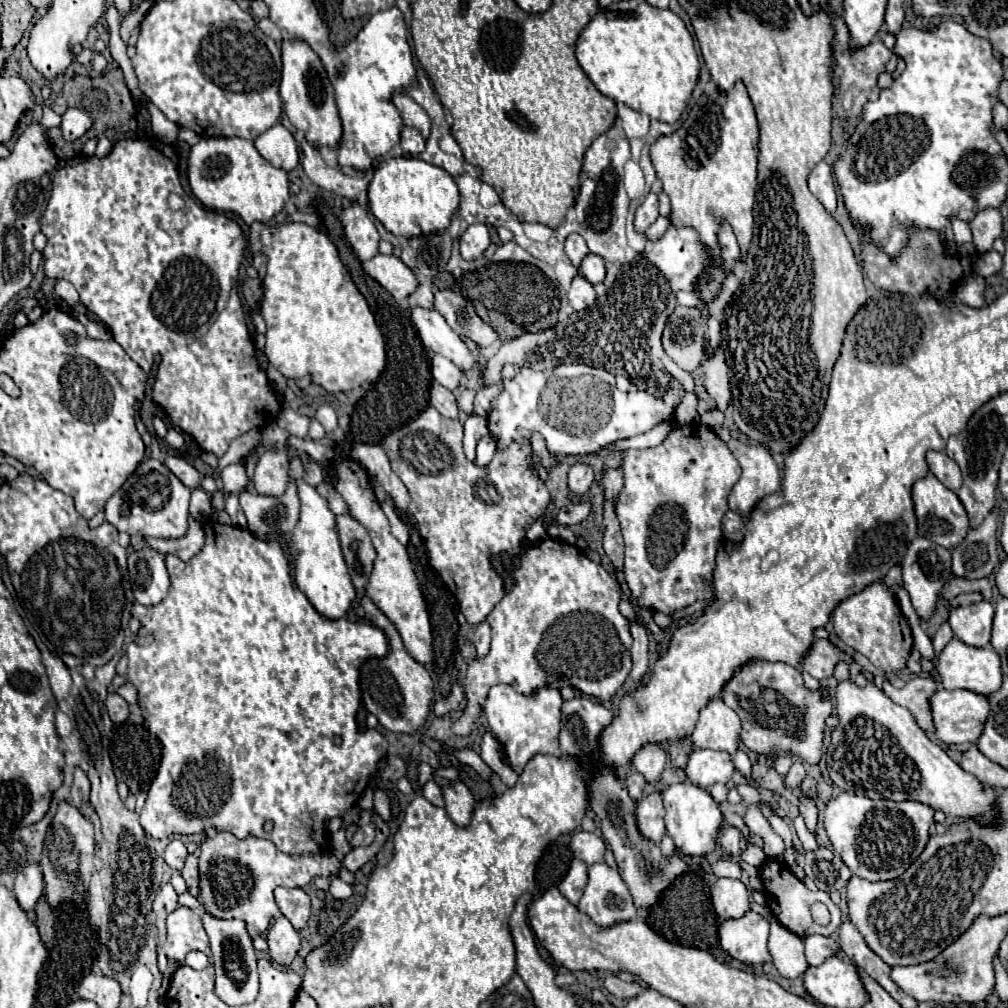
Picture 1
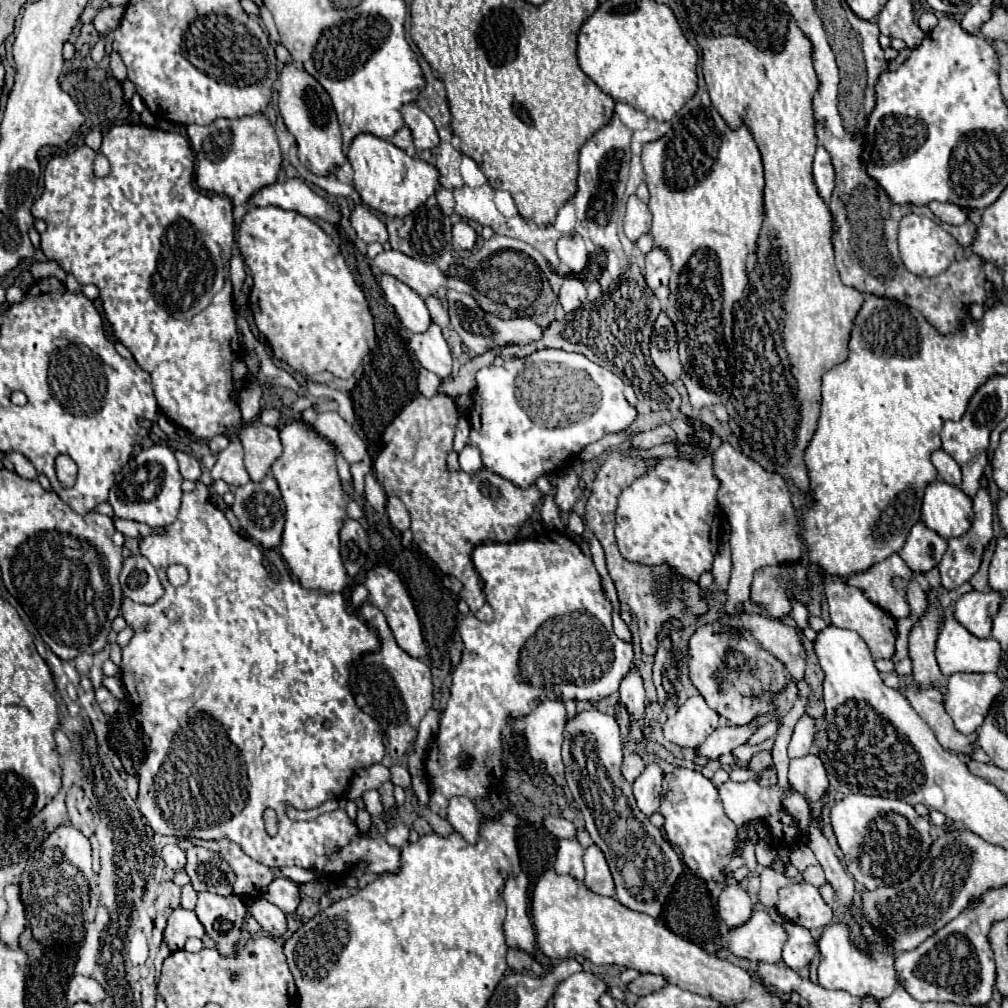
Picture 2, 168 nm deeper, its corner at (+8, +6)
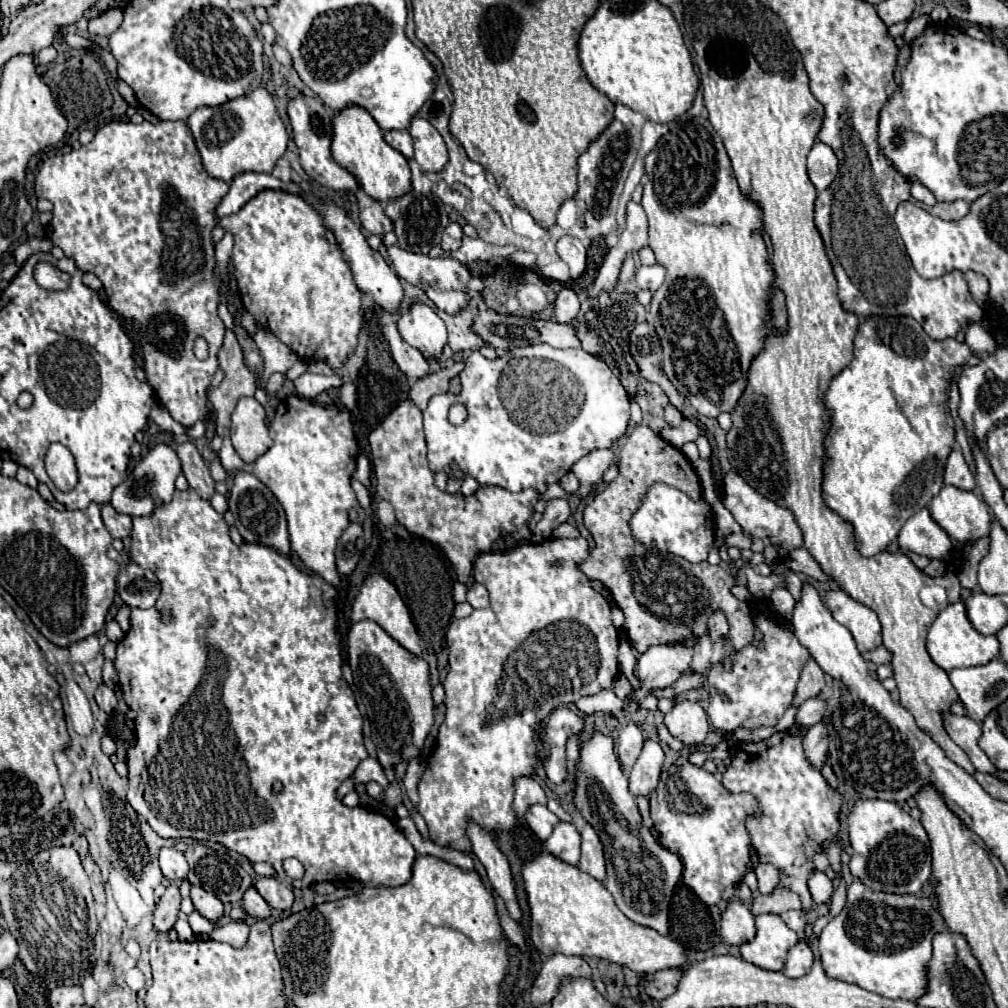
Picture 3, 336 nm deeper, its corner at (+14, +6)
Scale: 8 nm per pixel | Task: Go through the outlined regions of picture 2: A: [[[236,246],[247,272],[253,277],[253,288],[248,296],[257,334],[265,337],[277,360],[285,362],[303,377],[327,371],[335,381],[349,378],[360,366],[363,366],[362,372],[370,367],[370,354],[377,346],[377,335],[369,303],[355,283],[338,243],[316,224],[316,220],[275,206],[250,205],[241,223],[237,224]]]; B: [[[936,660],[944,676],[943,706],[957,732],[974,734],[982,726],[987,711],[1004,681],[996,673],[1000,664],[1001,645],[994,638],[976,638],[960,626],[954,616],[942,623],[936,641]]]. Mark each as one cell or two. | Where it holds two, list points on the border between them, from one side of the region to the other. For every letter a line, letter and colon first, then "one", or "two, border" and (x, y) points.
A: one
B: two, border (995, 673), (955, 672), (944, 680)

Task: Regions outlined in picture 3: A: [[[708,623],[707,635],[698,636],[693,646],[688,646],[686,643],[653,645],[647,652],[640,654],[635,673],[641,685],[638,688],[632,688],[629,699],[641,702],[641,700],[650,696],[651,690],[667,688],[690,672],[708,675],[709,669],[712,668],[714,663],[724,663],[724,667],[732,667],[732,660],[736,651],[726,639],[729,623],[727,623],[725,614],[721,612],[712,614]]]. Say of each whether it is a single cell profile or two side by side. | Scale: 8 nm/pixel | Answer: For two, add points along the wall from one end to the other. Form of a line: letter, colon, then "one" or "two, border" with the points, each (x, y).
A: one

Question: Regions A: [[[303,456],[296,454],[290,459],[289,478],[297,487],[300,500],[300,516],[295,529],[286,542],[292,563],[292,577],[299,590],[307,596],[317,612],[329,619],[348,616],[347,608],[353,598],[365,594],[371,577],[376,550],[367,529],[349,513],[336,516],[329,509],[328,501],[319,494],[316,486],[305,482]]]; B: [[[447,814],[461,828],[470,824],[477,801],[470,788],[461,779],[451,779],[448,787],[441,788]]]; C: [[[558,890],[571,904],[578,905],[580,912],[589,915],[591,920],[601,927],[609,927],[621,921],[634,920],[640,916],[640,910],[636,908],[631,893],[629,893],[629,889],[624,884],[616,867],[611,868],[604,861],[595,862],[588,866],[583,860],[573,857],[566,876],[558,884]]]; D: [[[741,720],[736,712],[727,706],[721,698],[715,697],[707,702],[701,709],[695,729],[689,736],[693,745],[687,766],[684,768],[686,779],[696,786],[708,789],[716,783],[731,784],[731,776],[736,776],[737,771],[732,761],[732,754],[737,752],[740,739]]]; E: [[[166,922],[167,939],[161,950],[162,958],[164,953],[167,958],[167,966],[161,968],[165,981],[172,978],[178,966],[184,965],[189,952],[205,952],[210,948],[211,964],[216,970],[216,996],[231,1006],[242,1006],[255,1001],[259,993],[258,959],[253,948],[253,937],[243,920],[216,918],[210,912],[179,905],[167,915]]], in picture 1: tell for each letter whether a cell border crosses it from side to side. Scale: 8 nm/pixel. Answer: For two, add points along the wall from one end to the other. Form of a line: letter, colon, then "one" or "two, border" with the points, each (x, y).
A: two, border (336, 516), (335, 523), (339, 545), (357, 595)
B: one
C: two, border (588, 866), (587, 880), (578, 899), (578, 904)
D: two, border (693, 748), (723, 750), (731, 755)
E: two, border (202, 910), (201, 923), (210, 947)

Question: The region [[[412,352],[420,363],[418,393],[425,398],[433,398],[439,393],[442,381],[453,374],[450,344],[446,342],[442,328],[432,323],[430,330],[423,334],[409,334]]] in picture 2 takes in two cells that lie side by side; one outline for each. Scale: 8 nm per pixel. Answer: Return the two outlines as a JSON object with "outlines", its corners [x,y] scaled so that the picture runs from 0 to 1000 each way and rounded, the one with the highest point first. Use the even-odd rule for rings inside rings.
{"outlines":[[[[429,320],[427,327],[420,331],[406,331],[409,349],[417,360],[417,364],[426,367],[442,378],[449,371],[448,354],[446,341],[442,339],[438,325]]],[[[417,364],[414,379],[415,390],[426,396],[436,390],[438,377],[436,373],[426,369],[426,367],[422,367],[420,364]]]]}

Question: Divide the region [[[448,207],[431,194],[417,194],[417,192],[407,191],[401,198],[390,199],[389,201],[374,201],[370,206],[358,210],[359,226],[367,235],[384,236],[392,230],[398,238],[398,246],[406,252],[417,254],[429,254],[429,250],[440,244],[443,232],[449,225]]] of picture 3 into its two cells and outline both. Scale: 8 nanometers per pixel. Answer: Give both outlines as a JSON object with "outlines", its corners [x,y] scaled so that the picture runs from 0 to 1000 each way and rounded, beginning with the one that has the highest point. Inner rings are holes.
{"outlines":[[[[404,189],[398,196],[387,197],[381,203],[382,212],[389,216],[391,230],[395,236],[395,244],[403,250],[414,252],[426,252],[426,248],[437,242],[439,230],[445,223],[444,205],[428,192],[414,192],[414,190]]],[[[371,199],[367,204],[355,208],[354,211],[357,211],[356,216],[358,216],[355,222],[362,232],[379,235],[384,230],[391,229],[389,216],[382,212],[381,203],[382,200]]]]}

